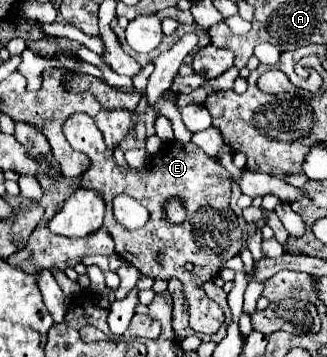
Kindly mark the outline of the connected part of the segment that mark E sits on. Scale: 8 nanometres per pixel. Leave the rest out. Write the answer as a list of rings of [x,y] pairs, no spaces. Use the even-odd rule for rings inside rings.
[[[87,114],[69,116],[65,120],[63,134],[75,150],[85,152],[91,158],[91,166],[83,174],[81,184],[103,194],[103,200],[107,204],[103,228],[109,230],[109,234],[113,236],[115,252],[145,276],[181,280],[185,296],[189,300],[191,328],[199,334],[215,334],[221,328],[225,314],[221,306],[213,306],[213,300],[207,298],[201,284],[213,280],[219,274],[221,262],[241,252],[243,232],[237,224],[237,216],[229,208],[231,174],[193,142],[165,142],[163,148],[153,154],[143,168],[125,170],[115,164],[113,151],[106,147],[101,138],[103,135],[93,118],[89,118]],[[119,194],[133,196],[141,206],[149,210],[149,222],[143,228],[127,230],[113,218],[111,202]],[[173,196],[179,198],[183,202],[183,208],[187,210],[187,216],[181,224],[171,224],[165,216],[165,202]],[[187,262],[195,266],[193,272],[185,272]]]

